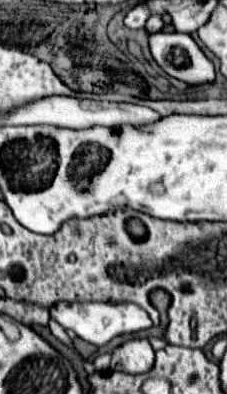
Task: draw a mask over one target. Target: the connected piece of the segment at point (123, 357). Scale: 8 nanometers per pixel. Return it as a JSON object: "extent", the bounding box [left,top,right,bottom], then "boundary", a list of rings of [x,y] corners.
{"extent":[110,339,154,373],"boundary":[[[130,339],[112,353],[110,369],[124,373],[144,373],[154,365],[154,349],[148,339]]]}

